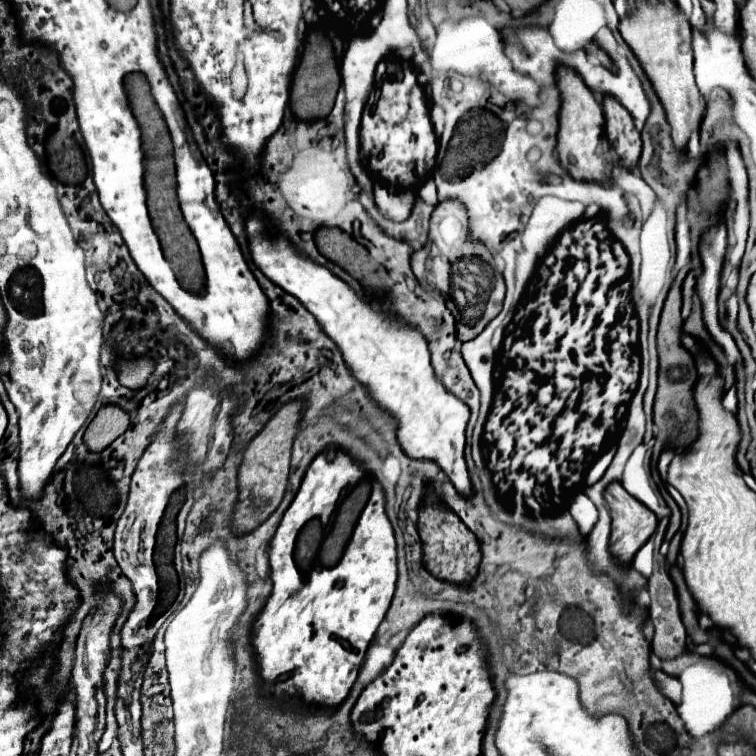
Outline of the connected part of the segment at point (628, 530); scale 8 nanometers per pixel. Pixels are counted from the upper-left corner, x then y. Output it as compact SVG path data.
M612 483L606 493L604 493L608 507L610 507L610 515L612 515L612 533L610 533L610 551L616 563L620 563L622 567L628 567L636 555L636 551L652 537L652 533L656 531L658 519L656 515L644 507L640 501L636 501L620 483Z

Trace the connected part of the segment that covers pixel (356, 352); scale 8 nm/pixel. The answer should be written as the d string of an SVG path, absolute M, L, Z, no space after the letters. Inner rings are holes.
M256 213L246 219L254 263L270 281L300 299L316 317L326 335L342 351L350 373L368 389L372 401L396 419L396 437L402 451L412 459L434 461L450 477L458 493L464 497L472 495L464 461L464 431L470 409L436 379L424 335L394 315L378 313L370 299L358 295L326 267L312 263L288 239L270 241L262 227L264 221Z

